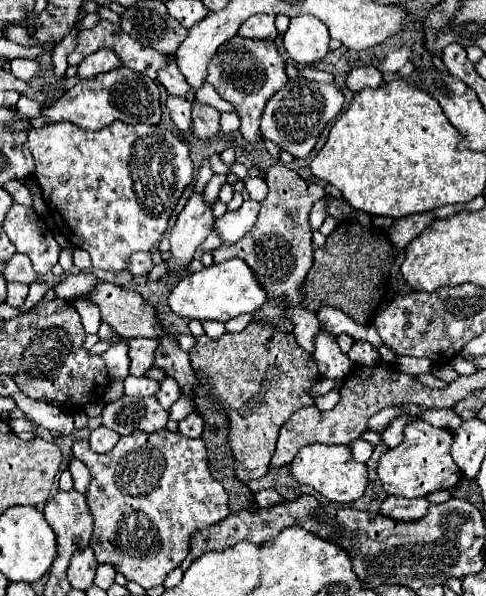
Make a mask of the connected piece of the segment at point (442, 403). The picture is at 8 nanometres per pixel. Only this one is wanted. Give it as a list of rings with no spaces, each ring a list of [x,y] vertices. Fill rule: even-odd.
[[[377,363],[373,367],[361,367],[355,365],[351,373],[343,379],[343,385],[339,389],[341,399],[331,411],[315,411],[315,405],[303,407],[295,411],[281,427],[279,431],[279,441],[275,455],[271,459],[271,467],[281,467],[289,465],[289,461],[297,455],[297,451],[303,445],[311,443],[327,443],[327,445],[349,445],[353,439],[357,439],[361,433],[367,429],[367,419],[375,415],[383,407],[395,407],[399,403],[413,403],[421,405],[427,409],[449,409],[453,407],[451,395],[445,395],[445,391],[439,389],[429,389],[417,381],[413,375],[405,375],[397,369],[393,369],[387,363]]]

